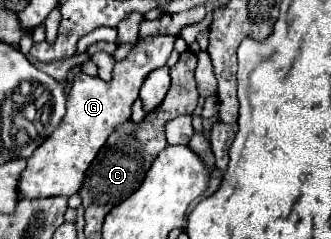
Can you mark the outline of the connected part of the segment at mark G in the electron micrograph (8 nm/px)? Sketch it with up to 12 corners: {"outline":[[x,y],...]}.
{"outline":[[171,35],[143,37],[109,83],[77,73],[59,127],[33,151],[19,199],[71,197],[131,117]]}

